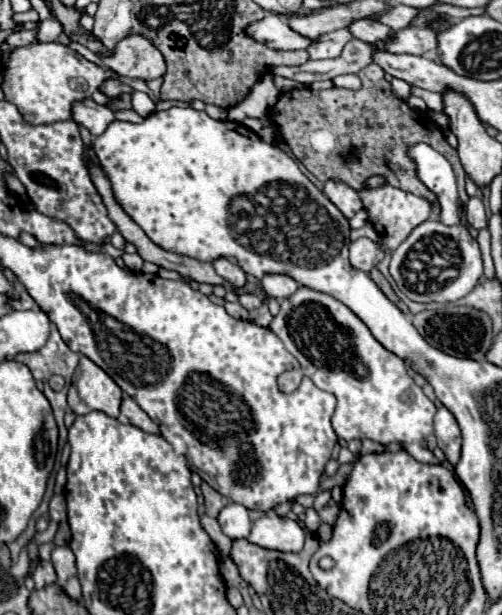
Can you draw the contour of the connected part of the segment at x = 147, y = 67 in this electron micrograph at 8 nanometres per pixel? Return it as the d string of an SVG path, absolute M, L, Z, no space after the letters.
M129 34L113 48L111 58L103 58L105 64L129 78L151 80L165 74L163 54L141 34Z

